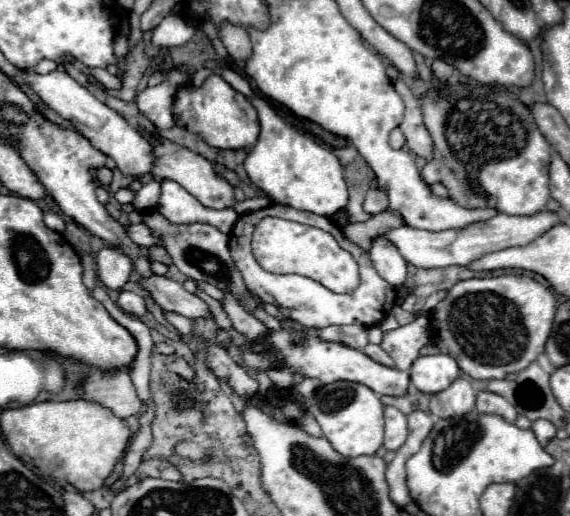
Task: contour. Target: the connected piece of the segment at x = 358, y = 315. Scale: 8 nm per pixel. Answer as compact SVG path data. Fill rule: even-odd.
M274 204L274 206L268 206L268 208L262 208L262 210L256 210L256 212L248 212L248 214L242 214L232 232L230 232L230 252L232 252L232 258L234 258L234 264L236 268L240 270L246 286L250 292L254 292L256 296L260 296L262 302L268 302L268 304L274 304L278 308L290 308L290 318L300 322L302 326L306 328L314 328L314 330L322 330L330 324L360 324L360 326L376 326L380 324L386 314L392 310L394 306L394 300L396 300L396 290L390 288L390 284L386 284L386 280L382 280L378 276L378 272L374 270L374 266L370 264L370 258L368 258L368 252L362 250L360 246L356 246L354 242L346 240L342 230L326 216L318 216L318 214L312 214L312 212L300 212L296 208L290 208L290 206L280 206L280 204ZM264 216L278 216L278 218L286 218L286 220L294 220L294 222L300 222L300 224L308 224L308 226L316 226L316 228L322 228L326 232L330 232L344 250L348 250L354 260L358 262L360 266L360 286L350 292L350 294L336 294L328 288L324 288L320 282L316 280L310 280L310 278L302 278L302 276L290 276L290 274L270 274L270 272L264 272L260 268L260 264L256 262L256 258L252 256L252 250L250 250L250 240L252 240L252 232L256 228L256 224L264 218Z

